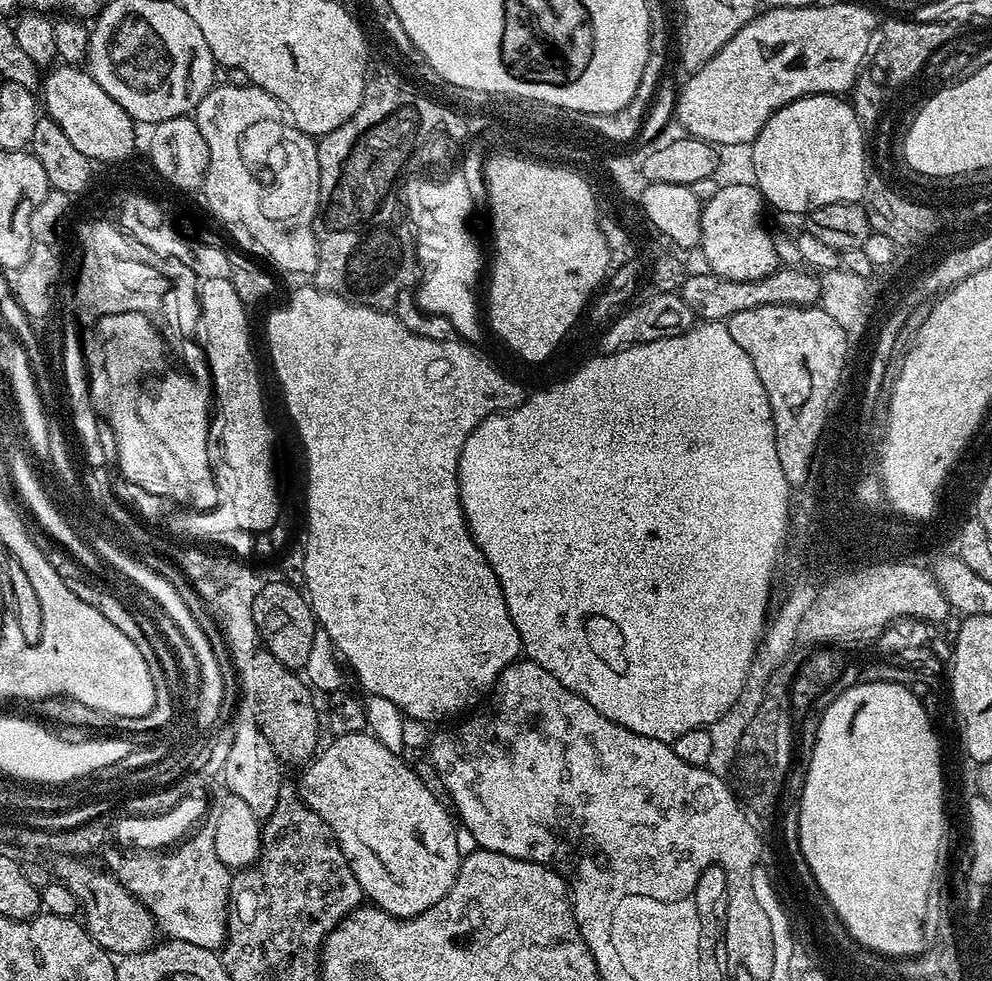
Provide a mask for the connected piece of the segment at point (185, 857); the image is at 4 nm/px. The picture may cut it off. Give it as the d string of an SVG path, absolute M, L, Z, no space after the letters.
M204 828L204 832L200 832L184 852L176 852L176 856L152 856L146 852L140 852L140 856L146 858L142 860L146 864L138 868L122 866L115 878L144 904L156 921L157 929L173 940L223 949L228 936L228 895L233 873L214 851L212 828Z

